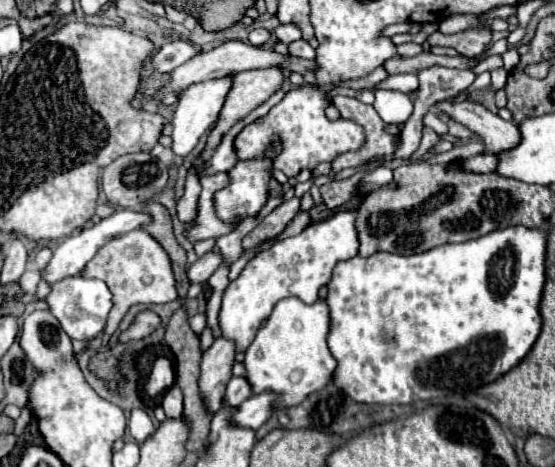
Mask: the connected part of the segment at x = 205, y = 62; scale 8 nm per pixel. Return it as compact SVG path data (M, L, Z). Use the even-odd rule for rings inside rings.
M227 41L227 43L223 43L223 45L219 45L219 47L211 49L211 51L197 53L193 59L179 65L171 73L171 83L157 95L157 99L163 101L165 105L171 105L171 103L177 101L179 91L193 85L193 83L207 81L207 79L219 79L219 77L249 71L249 69L265 69L265 67L281 67L283 71L305 73L307 69L311 69L311 71L315 69L315 61L307 61L307 59L299 59L299 57L283 57L283 55L279 55L275 51L267 51L263 47L255 47L255 45L249 45L249 43L243 43L243 41Z

